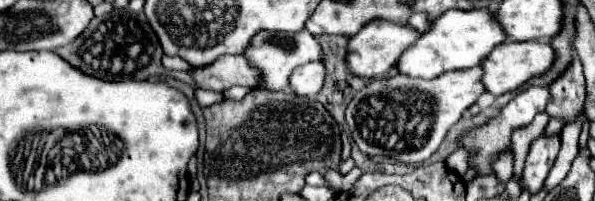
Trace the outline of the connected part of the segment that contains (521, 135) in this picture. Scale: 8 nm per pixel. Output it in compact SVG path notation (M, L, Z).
M539 112L533 118L531 124L527 124L523 128L517 128L517 132L511 134L511 144L513 144L513 152L515 152L515 176L517 176L517 180L521 180L525 156L529 152L531 142L543 134L547 122L549 122L549 116L545 112Z

